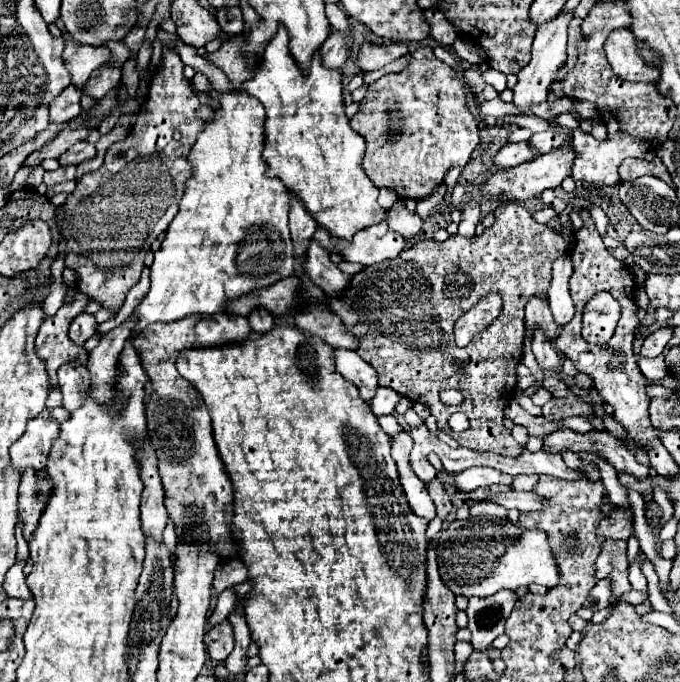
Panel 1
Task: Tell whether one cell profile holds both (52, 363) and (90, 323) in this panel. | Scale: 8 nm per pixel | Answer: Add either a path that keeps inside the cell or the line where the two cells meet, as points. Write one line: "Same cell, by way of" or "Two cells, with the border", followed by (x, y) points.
Two cells, with the border (82, 346), (74, 345), (70, 341), (68, 333), (72, 321), (80, 313), (84, 312)

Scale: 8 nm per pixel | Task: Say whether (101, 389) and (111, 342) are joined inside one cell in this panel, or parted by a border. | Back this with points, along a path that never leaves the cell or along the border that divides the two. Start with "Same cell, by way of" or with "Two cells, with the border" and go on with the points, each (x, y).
Same cell, by way of (98, 364)

